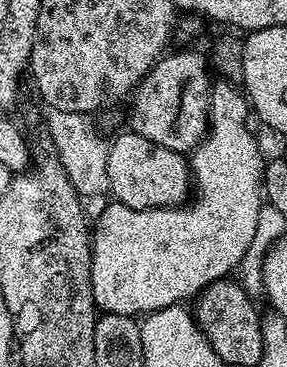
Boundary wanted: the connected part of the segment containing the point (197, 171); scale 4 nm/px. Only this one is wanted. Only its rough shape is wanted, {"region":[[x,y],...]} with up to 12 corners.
{"region":[[243,89],[210,90],[193,199],[93,221],[102,312],[197,297],[247,259],[264,155]]}

